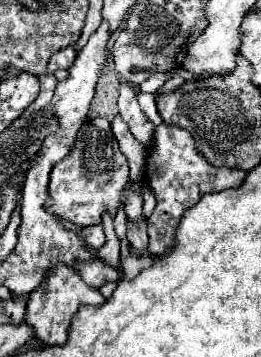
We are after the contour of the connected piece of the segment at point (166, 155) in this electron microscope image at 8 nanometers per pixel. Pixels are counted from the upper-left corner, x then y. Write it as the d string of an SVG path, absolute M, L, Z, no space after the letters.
M161 123L155 127L153 141L147 149L147 165L143 173L143 181L155 193L157 205L153 215L147 219L149 229L149 251L153 255L165 255L175 247L175 231L179 221L187 209L191 209L207 191L223 191L223 189L237 189L245 179L243 169L231 167L215 167L211 165L195 145L195 139L189 131Z

